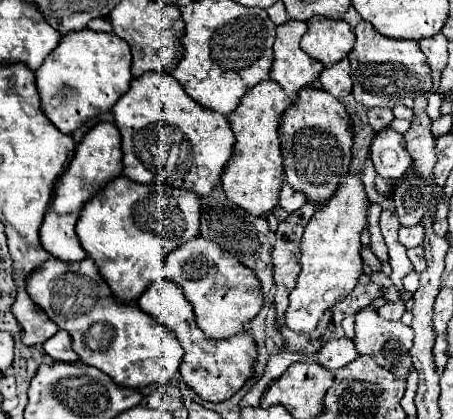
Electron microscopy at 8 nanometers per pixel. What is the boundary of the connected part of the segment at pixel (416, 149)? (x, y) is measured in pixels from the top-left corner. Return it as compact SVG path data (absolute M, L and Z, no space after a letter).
M426 101L414 103L414 117L408 133L404 133L406 149L416 161L416 175L432 179L432 167L436 163L434 137L430 133L430 117L426 115Z

